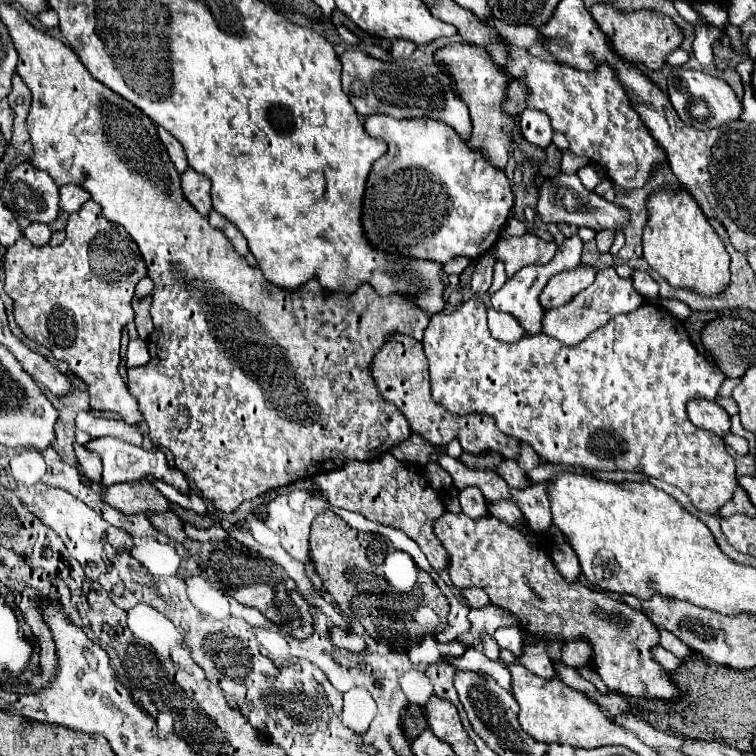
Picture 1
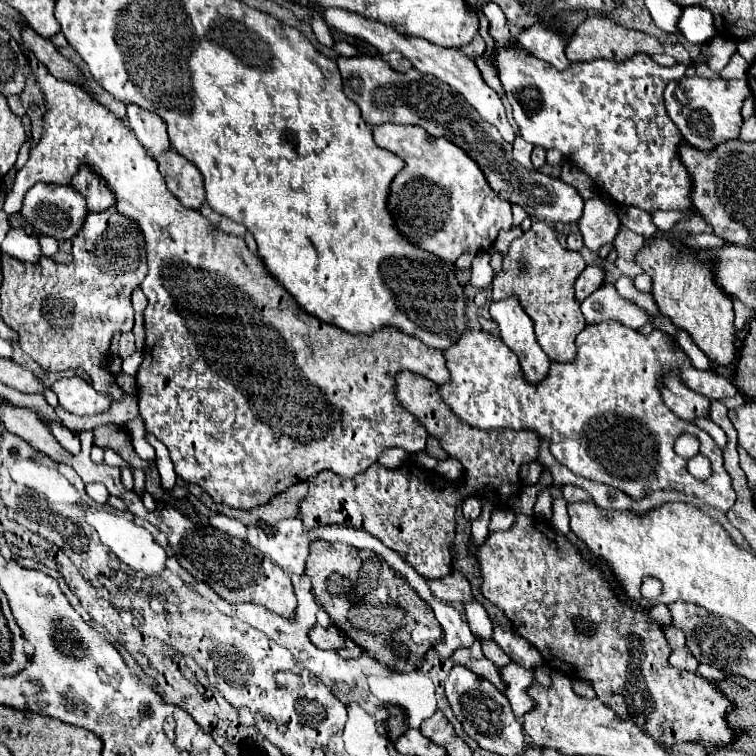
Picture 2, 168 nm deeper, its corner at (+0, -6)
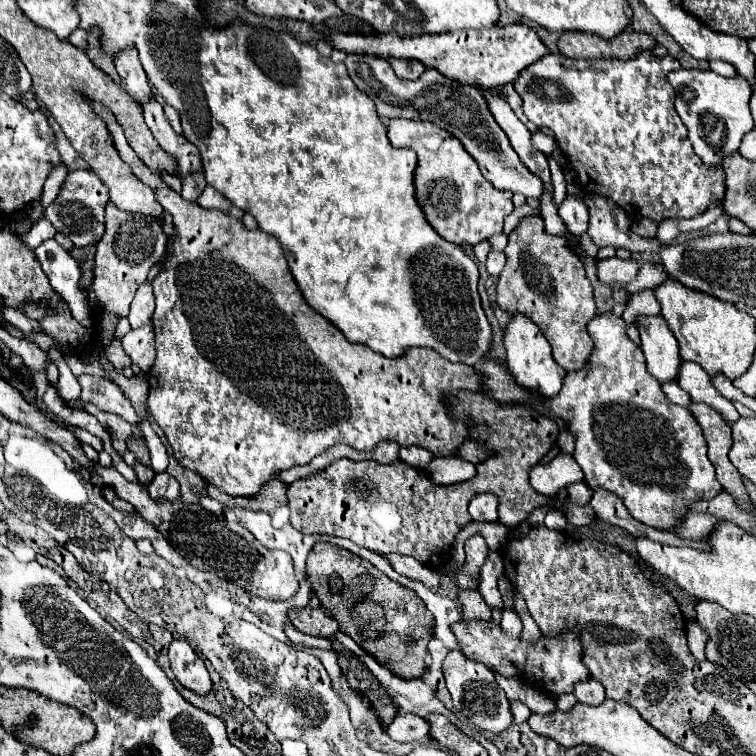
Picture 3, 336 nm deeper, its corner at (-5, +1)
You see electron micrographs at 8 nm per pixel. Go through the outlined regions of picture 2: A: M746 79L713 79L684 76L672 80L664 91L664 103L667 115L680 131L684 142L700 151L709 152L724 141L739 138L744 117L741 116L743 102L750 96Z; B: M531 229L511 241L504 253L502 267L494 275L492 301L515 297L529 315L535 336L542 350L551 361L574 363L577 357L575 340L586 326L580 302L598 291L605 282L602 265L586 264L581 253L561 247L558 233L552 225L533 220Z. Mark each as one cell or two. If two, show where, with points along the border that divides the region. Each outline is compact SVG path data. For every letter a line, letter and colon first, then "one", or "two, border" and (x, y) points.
A: one
B: two, border (586, 264), (573, 283), (573, 295), (579, 302)

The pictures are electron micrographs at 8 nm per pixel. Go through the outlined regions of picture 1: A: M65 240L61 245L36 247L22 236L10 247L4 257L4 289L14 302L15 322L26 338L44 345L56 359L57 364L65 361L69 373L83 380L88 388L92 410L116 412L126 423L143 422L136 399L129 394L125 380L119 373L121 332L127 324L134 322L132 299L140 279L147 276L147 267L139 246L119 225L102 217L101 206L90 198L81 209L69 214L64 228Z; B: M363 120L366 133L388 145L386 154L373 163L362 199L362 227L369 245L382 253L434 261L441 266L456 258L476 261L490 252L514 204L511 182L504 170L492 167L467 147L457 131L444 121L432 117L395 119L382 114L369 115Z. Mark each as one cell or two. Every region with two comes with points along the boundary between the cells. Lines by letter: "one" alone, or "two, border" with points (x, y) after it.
A: one
B: one

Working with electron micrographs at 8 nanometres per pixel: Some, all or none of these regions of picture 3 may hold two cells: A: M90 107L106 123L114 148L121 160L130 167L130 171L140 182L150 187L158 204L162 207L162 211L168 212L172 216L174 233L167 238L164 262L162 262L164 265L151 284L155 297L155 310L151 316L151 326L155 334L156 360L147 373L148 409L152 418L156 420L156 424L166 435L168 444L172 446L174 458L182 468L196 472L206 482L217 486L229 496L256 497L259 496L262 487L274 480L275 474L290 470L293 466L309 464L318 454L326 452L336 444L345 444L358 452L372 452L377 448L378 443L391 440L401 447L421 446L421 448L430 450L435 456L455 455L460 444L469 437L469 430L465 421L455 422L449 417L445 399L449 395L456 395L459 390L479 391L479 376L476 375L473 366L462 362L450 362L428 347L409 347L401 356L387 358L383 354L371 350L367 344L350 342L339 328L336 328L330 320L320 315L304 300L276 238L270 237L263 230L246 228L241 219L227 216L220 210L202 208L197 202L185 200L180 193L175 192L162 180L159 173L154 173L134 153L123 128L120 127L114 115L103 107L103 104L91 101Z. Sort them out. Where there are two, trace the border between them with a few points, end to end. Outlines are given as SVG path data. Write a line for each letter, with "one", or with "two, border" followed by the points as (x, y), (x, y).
A: one

